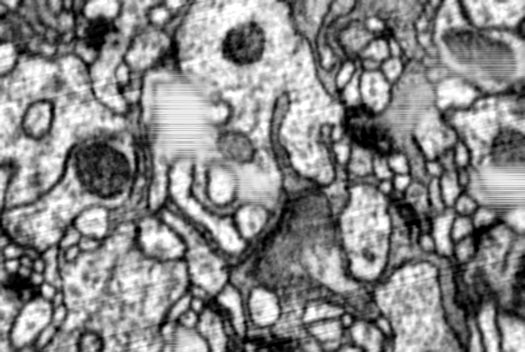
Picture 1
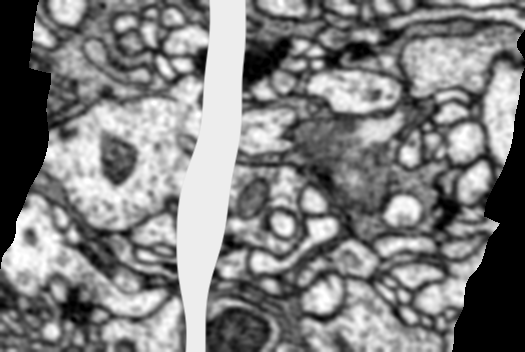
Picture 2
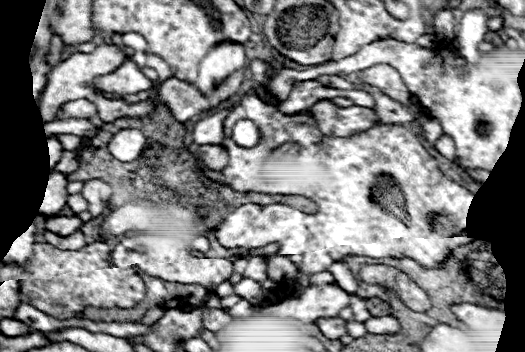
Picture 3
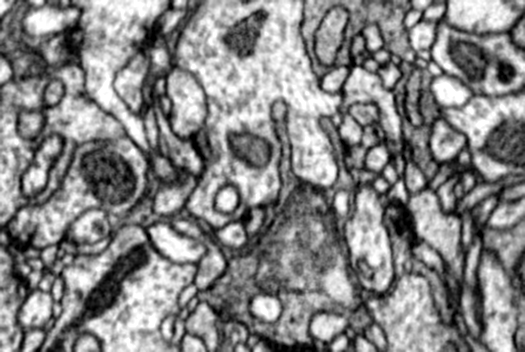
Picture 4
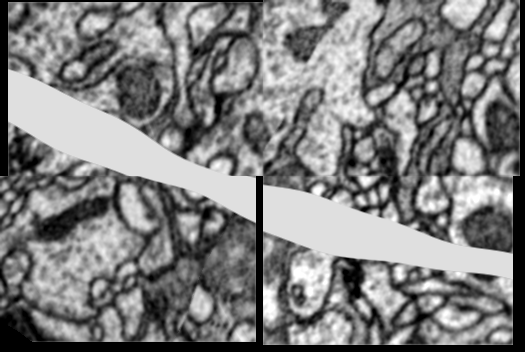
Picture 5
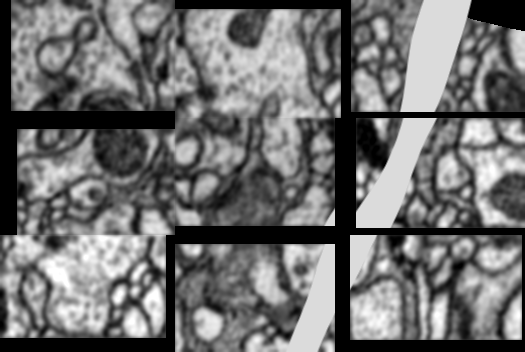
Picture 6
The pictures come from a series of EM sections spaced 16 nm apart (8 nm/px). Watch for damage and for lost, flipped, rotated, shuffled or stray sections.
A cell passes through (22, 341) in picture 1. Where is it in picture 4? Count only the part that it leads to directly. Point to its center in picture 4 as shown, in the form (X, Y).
(38, 308)

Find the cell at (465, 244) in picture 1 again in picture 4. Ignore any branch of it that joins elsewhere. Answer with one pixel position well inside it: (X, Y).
(468, 235)

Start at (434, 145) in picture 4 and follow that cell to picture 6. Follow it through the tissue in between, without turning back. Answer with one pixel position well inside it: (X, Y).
(451, 176)

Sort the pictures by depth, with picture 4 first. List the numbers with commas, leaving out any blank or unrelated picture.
4, 5, 3, 6, 2, 1

